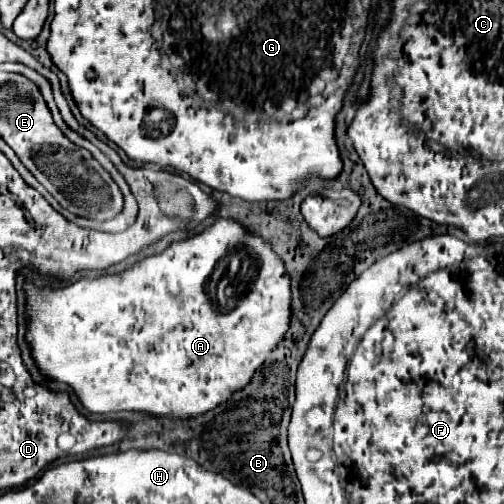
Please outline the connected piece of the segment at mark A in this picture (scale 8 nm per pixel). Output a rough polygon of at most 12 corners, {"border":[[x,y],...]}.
{"border":[[233,219],[129,271],[25,283],[91,413],[195,417],[289,329]]}

